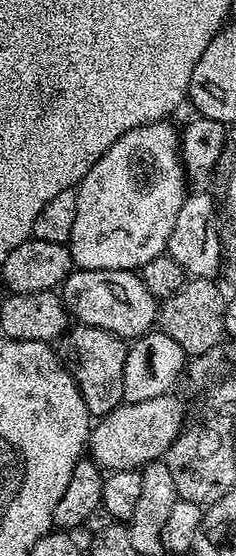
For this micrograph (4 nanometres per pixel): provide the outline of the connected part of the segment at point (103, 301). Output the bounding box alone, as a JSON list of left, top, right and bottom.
[61,270,157,341]

